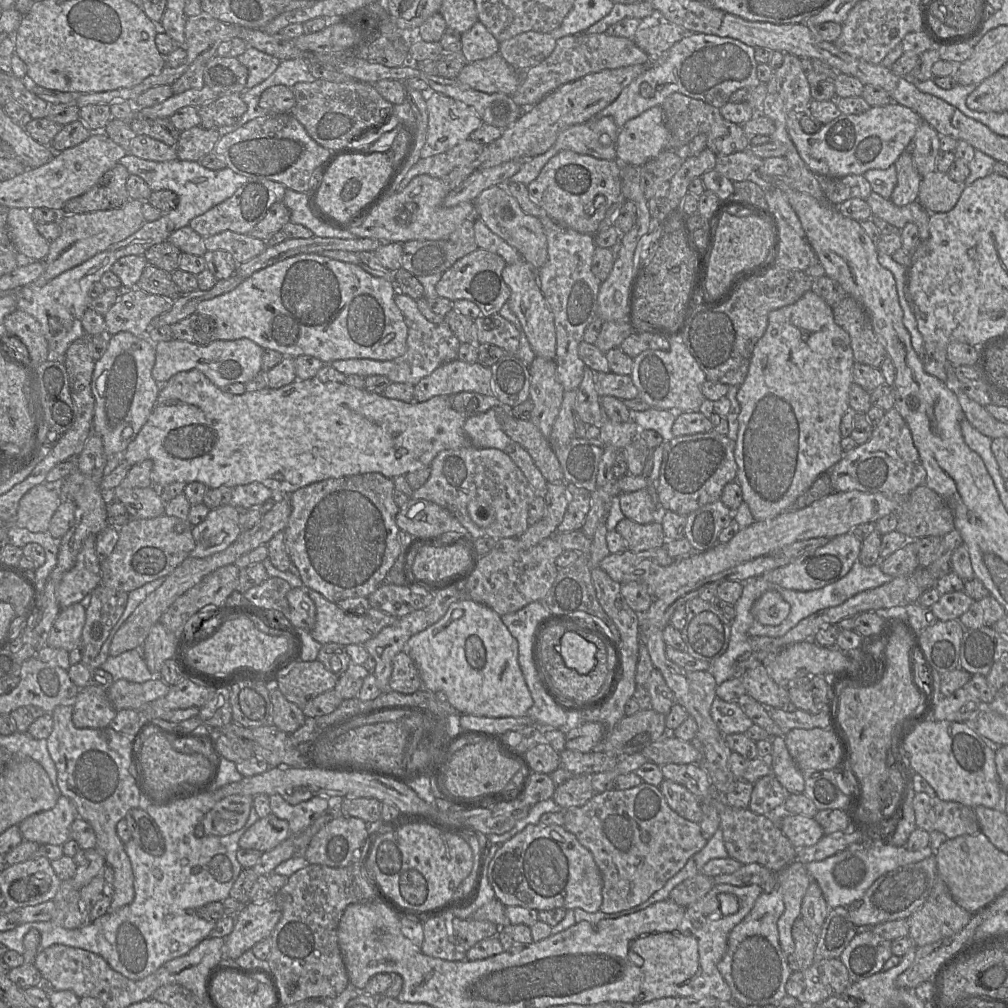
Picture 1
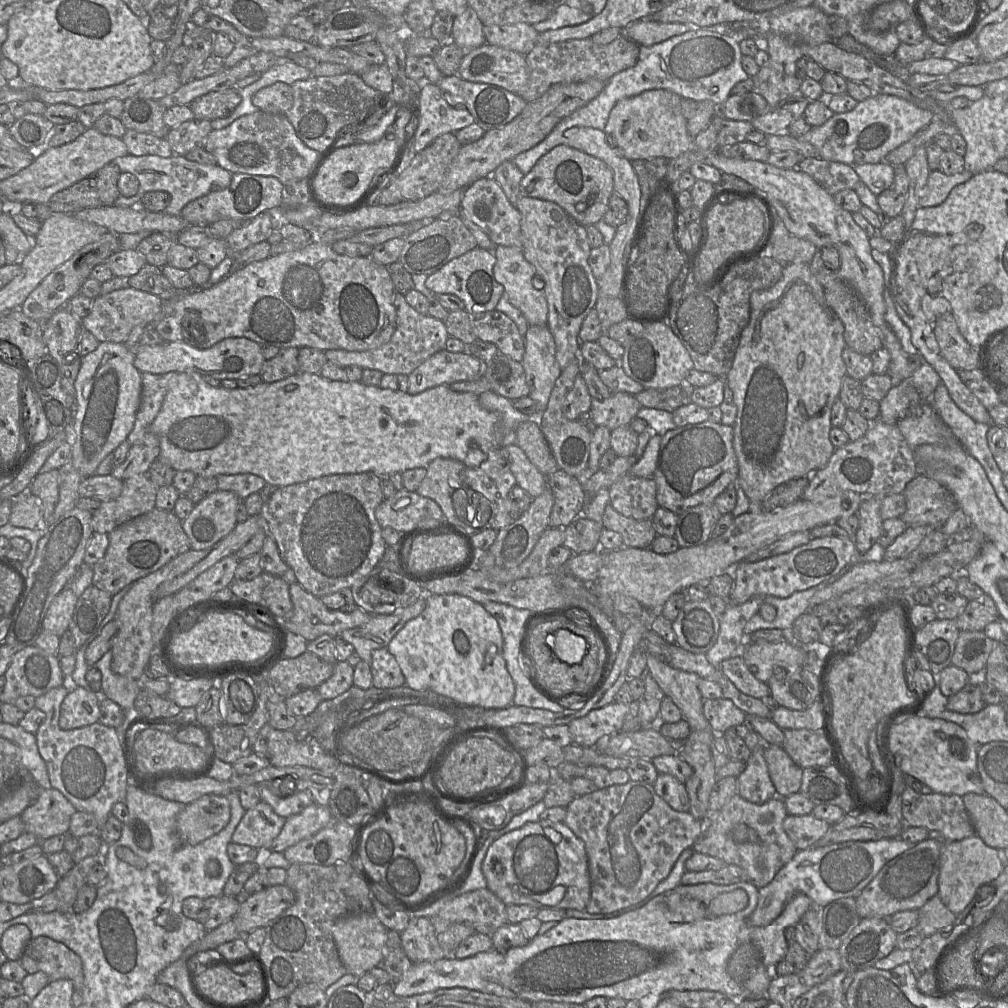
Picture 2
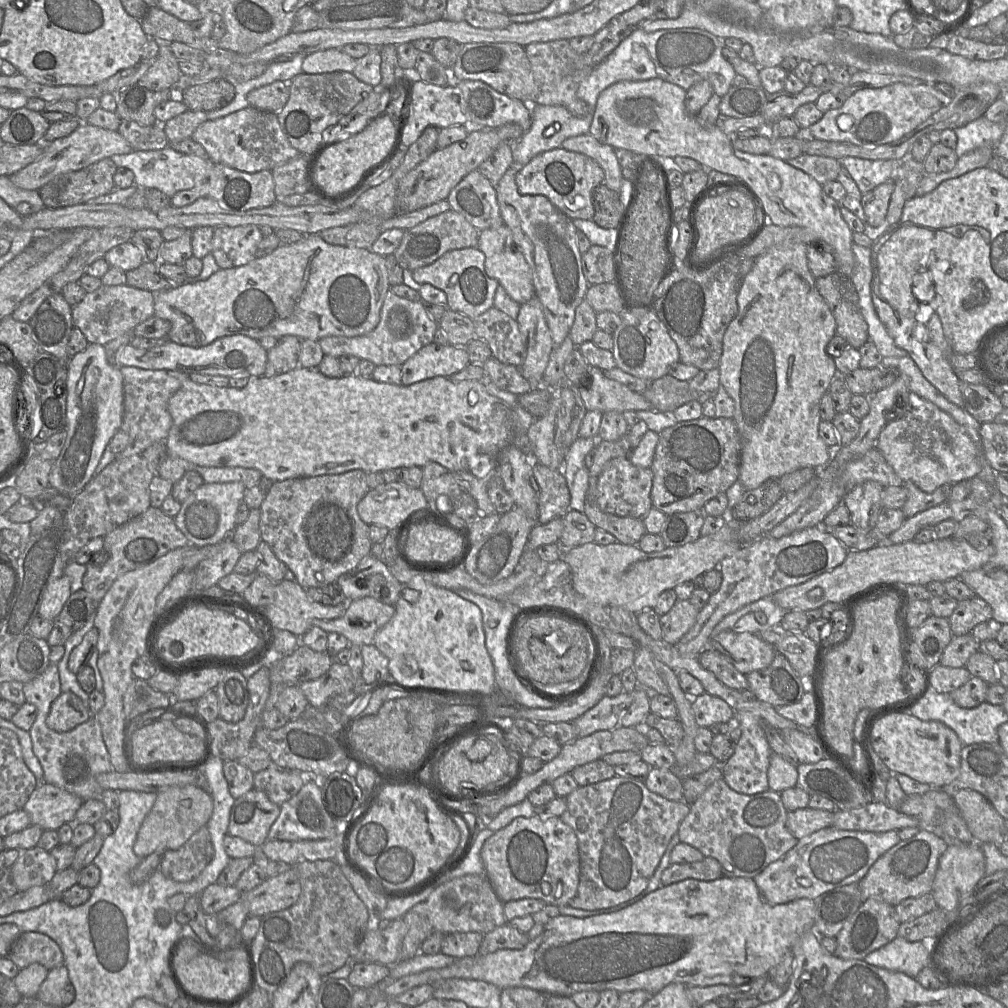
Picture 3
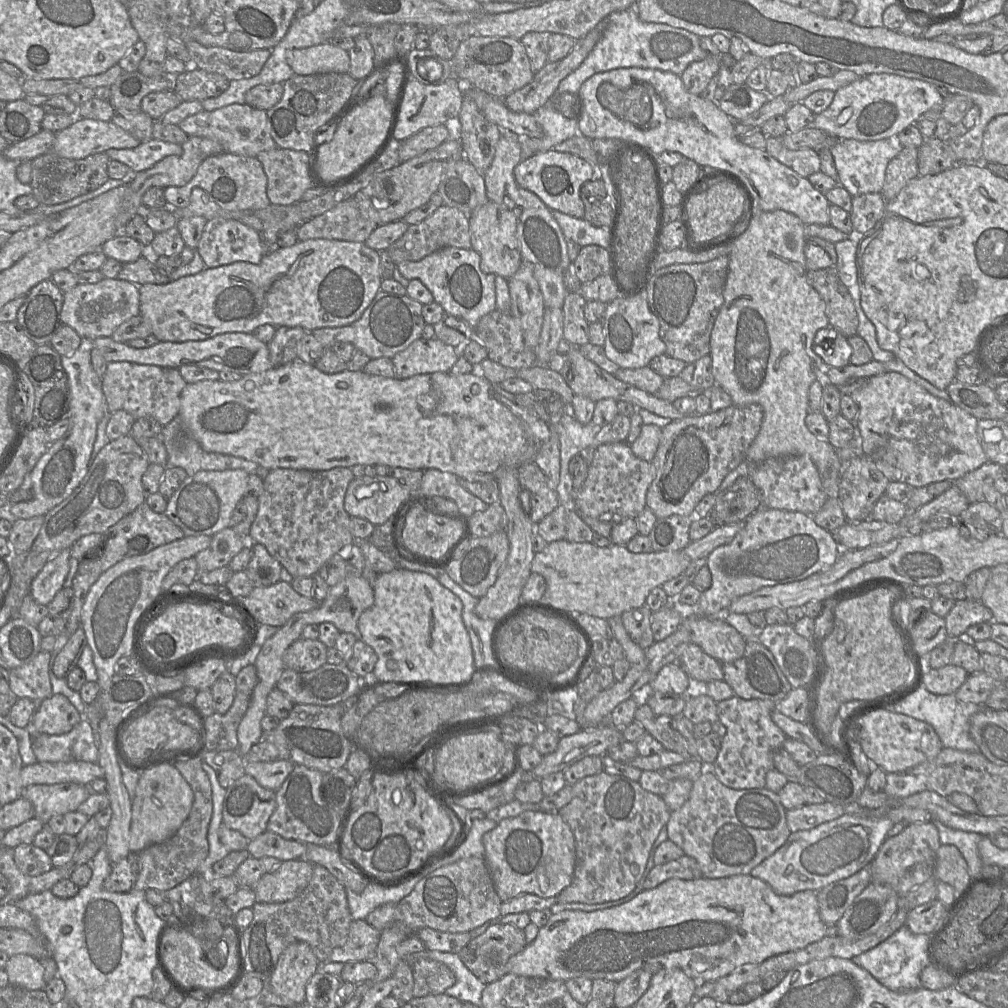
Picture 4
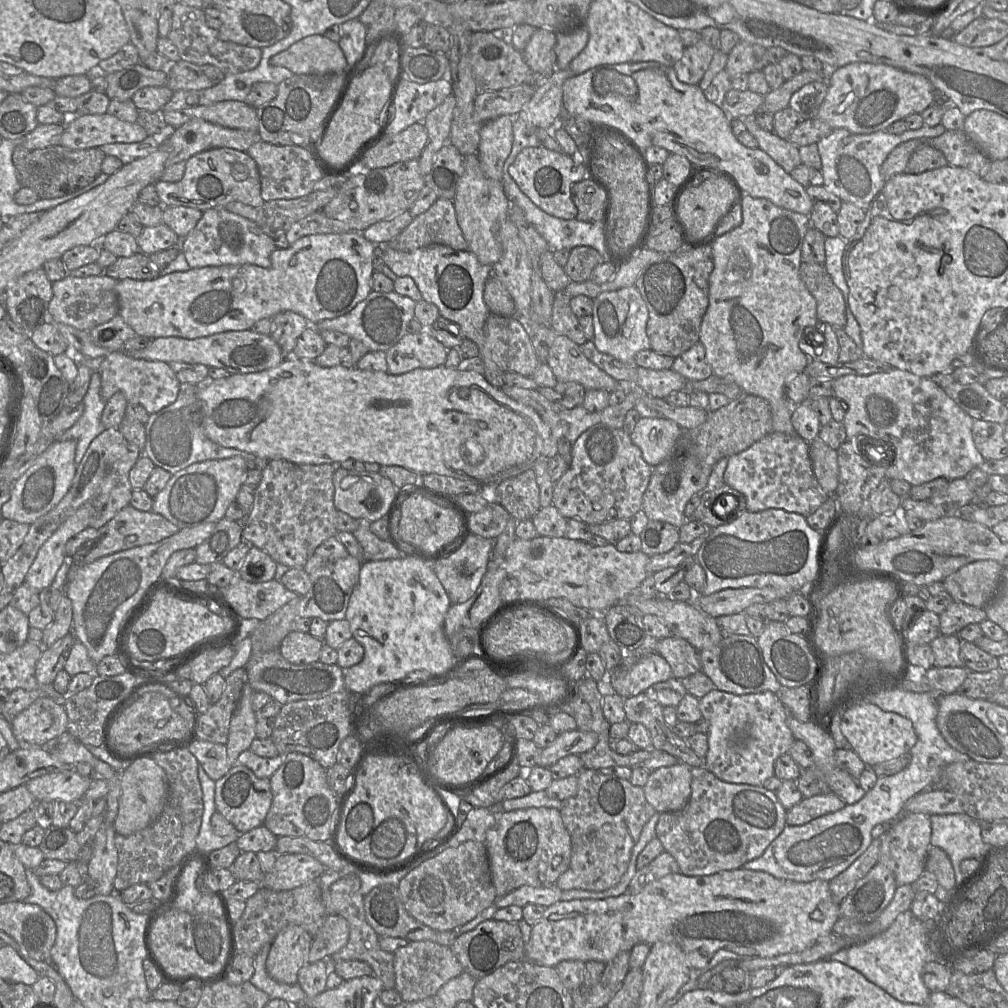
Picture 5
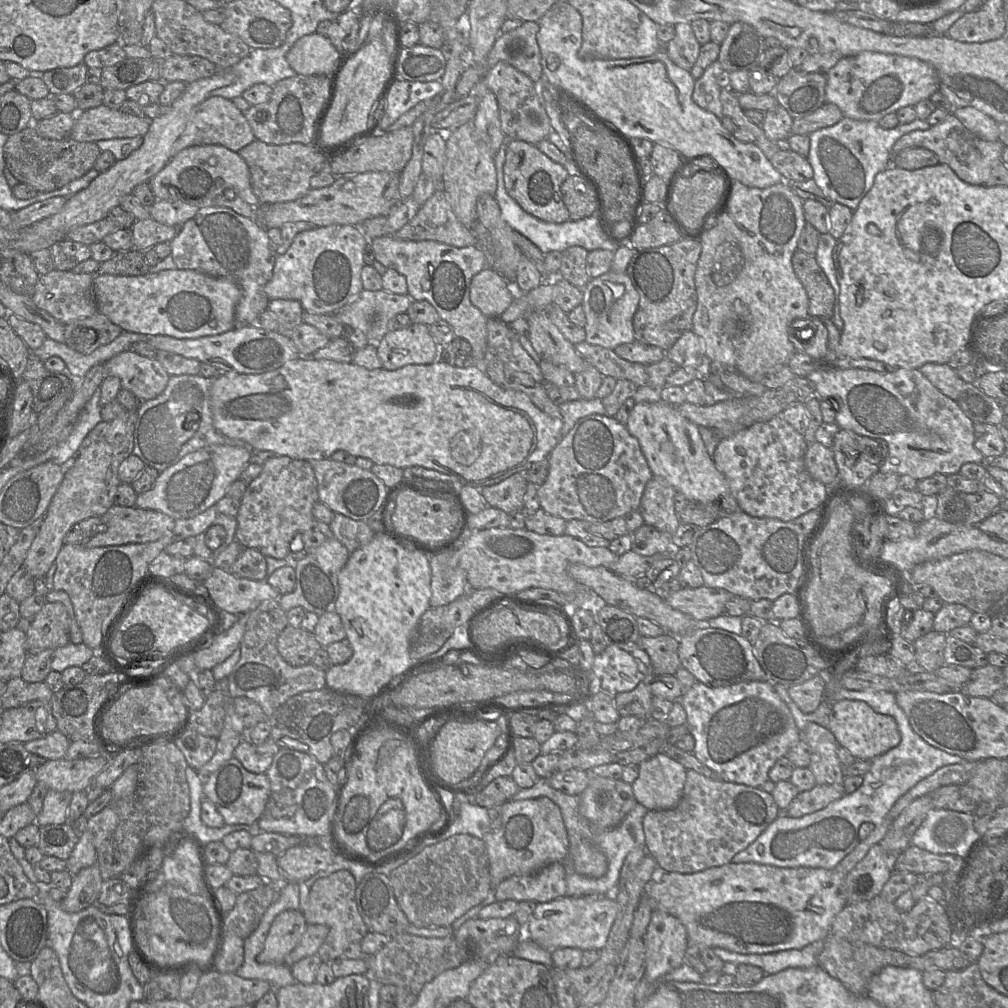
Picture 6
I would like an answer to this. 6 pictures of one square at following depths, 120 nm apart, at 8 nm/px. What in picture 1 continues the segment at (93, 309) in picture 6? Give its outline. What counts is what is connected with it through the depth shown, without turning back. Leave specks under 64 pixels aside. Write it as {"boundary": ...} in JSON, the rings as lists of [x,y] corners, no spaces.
{"boundary":[[[138,288],[125,289],[115,304],[103,315],[105,335],[130,332],[146,337],[151,320],[170,310],[172,301]]]}

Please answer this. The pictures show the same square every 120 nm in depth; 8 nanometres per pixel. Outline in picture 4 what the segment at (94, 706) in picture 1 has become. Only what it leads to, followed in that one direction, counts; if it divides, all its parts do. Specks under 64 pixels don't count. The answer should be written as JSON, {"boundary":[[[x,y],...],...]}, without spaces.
{"boundary":[[[53,694],[36,707],[30,721],[33,732],[61,735],[69,732],[82,720],[69,699],[62,694]]]}

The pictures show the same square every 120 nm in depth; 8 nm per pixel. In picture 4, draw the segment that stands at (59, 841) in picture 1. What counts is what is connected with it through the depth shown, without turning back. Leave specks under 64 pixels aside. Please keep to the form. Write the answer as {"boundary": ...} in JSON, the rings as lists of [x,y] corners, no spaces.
{"boundary":[[[37,784],[24,789],[22,796],[34,807],[34,817],[44,825],[55,815],[77,811],[78,806],[90,795],[84,784]]]}

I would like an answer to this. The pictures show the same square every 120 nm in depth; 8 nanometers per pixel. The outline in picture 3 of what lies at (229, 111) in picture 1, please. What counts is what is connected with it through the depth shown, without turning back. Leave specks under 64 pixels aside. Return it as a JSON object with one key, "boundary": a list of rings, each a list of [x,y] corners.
{"boundary":[[[224,78],[190,86],[181,92],[189,110],[209,112],[227,106],[235,97],[235,86]]]}

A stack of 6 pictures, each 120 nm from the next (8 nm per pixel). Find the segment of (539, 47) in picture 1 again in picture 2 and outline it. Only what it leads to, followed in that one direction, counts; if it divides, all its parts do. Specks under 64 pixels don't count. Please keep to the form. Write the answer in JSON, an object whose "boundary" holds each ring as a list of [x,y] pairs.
{"boundary":[[[520,22],[506,25],[484,25],[483,34],[487,44],[526,55],[537,44],[539,33],[532,25]]]}

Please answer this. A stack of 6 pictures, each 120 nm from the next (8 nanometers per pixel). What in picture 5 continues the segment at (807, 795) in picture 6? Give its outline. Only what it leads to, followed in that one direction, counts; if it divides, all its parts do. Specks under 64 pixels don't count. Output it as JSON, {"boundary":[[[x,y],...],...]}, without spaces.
{"boundary":[[[832,792],[803,798],[798,804],[787,810],[787,825],[804,825],[820,816],[841,810],[846,802]]]}

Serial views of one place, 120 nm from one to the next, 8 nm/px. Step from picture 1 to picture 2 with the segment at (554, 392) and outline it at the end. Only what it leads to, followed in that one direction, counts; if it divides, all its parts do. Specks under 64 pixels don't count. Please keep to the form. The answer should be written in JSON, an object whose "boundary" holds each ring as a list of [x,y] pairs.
{"boundary":[[[529,325],[525,334],[525,353],[522,358],[529,397],[538,406],[538,417],[548,404],[561,368],[555,354],[555,341],[547,325]]]}

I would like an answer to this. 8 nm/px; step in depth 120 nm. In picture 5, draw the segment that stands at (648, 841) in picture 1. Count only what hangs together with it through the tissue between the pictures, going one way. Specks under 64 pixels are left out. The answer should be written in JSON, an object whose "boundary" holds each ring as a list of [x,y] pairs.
{"boundary":[[[586,768],[577,776],[577,793],[563,801],[560,809],[563,823],[571,837],[571,860],[568,869],[559,877],[556,885],[561,891],[577,889],[601,892],[619,883],[628,869],[633,847],[644,826],[659,813],[646,800],[643,788],[634,786],[629,780]]]}

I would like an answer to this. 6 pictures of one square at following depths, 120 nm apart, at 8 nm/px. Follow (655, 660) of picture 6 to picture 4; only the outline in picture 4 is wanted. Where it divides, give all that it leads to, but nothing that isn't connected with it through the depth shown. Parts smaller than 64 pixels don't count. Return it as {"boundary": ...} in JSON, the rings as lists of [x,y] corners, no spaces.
{"boundary":[[[693,642],[685,643],[679,647],[675,663],[680,665],[696,685],[724,678],[722,663]]]}

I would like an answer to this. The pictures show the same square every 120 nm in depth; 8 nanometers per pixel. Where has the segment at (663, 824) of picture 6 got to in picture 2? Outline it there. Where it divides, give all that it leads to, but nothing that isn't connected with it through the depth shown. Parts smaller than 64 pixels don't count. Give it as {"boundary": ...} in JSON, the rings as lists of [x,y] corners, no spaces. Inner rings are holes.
{"boundary":[[[734,795],[719,811],[710,810],[701,820],[702,832],[692,845],[694,852],[719,858],[727,864],[737,865],[743,868],[747,875],[747,881],[758,889],[768,885],[777,872],[787,864],[798,851],[792,840],[783,828],[783,822],[788,812],[783,798],[776,796],[763,804],[755,804]],[[739,823],[745,823],[759,834],[759,843],[734,842],[731,838],[731,830]]]}

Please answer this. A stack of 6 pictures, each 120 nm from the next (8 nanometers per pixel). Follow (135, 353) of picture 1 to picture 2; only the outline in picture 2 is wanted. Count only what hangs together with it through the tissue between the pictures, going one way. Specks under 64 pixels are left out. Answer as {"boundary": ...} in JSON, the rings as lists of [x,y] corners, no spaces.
{"boundary":[[[100,342],[91,353],[82,357],[81,367],[74,386],[77,410],[75,413],[75,438],[71,446],[71,461],[83,477],[96,475],[96,469],[104,458],[124,441],[127,441],[141,402],[141,372],[134,365],[135,351],[123,343]]]}

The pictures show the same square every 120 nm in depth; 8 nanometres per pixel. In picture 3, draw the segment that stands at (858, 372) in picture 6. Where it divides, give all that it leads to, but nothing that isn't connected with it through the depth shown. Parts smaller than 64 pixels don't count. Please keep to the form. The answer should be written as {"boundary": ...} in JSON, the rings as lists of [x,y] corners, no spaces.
{"boundary":[[[911,391],[908,400],[909,410],[903,417],[887,422],[875,446],[897,476],[903,482],[913,482],[925,492],[933,492],[943,484],[955,484],[979,475],[983,467],[983,456],[965,430],[948,413],[916,393]]]}

